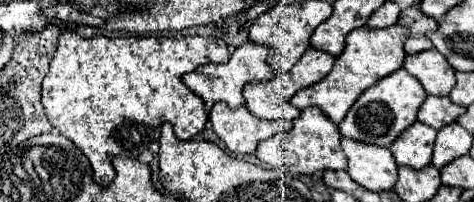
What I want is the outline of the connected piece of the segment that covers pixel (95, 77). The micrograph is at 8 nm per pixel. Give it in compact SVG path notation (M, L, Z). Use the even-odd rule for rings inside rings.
M63 31L63 35L59 37L59 45L57 45L57 51L55 51L55 57L51 61L51 67L49 67L49 73L47 77L43 79L43 91L41 91L41 103L45 107L45 115L49 119L49 123L53 127L57 127L67 139L71 139L83 153L85 157L89 159L91 167L93 167L93 179L99 183L99 185L109 185L115 177L115 170L111 165L111 159L115 155L121 155L121 157L139 157L151 141L157 141L155 135L157 135L157 129L159 125L163 125L165 121L169 121L175 129L175 135L179 139L191 139L193 135L197 135L199 131L203 131L205 123L207 123L207 109L205 109L205 103L201 99L195 97L195 93L191 89L187 89L183 85L183 75L189 73L189 71L195 71L199 65L207 65L207 63L225 63L229 61L229 51L227 51L227 45L223 39L219 37L199 37L199 35L181 37L181 39L175 39L175 37L153 37L153 36L139 36L139 37L117 37L111 39L109 37L93 37L93 39L83 39L81 35L77 35L75 31Z

